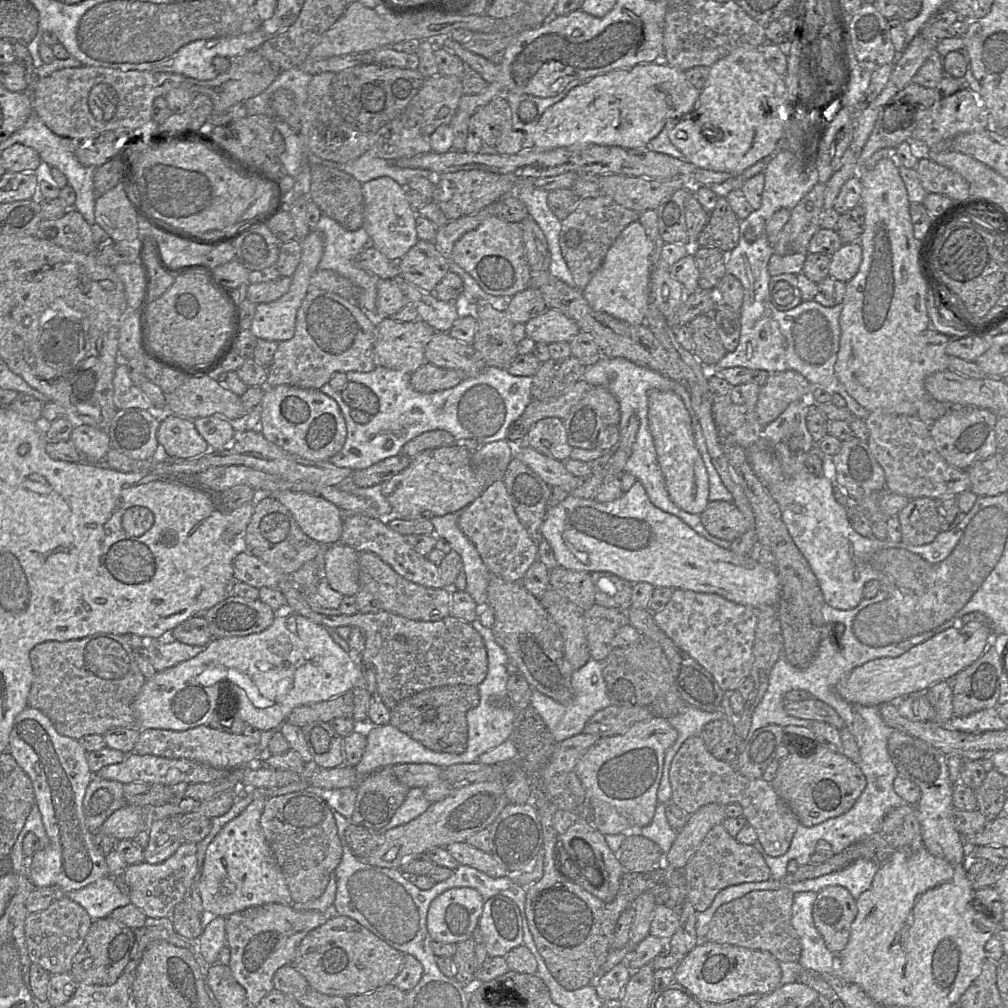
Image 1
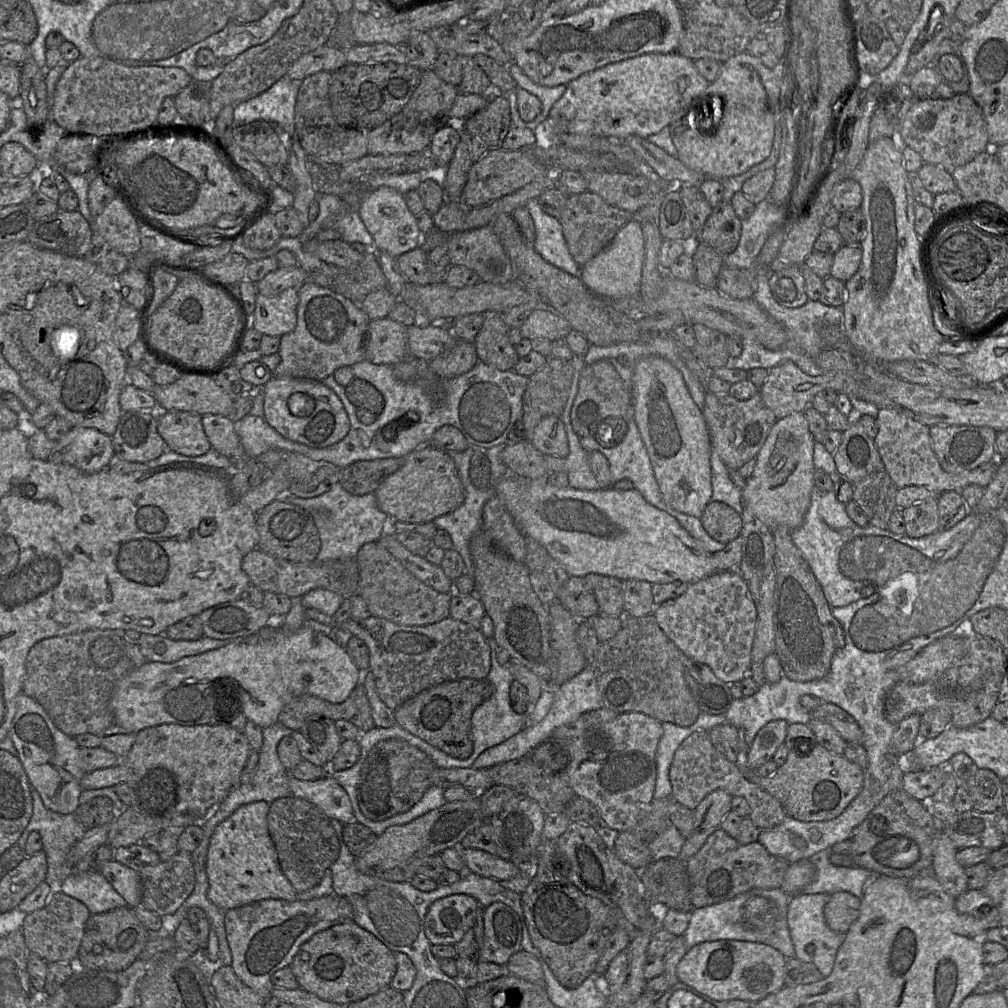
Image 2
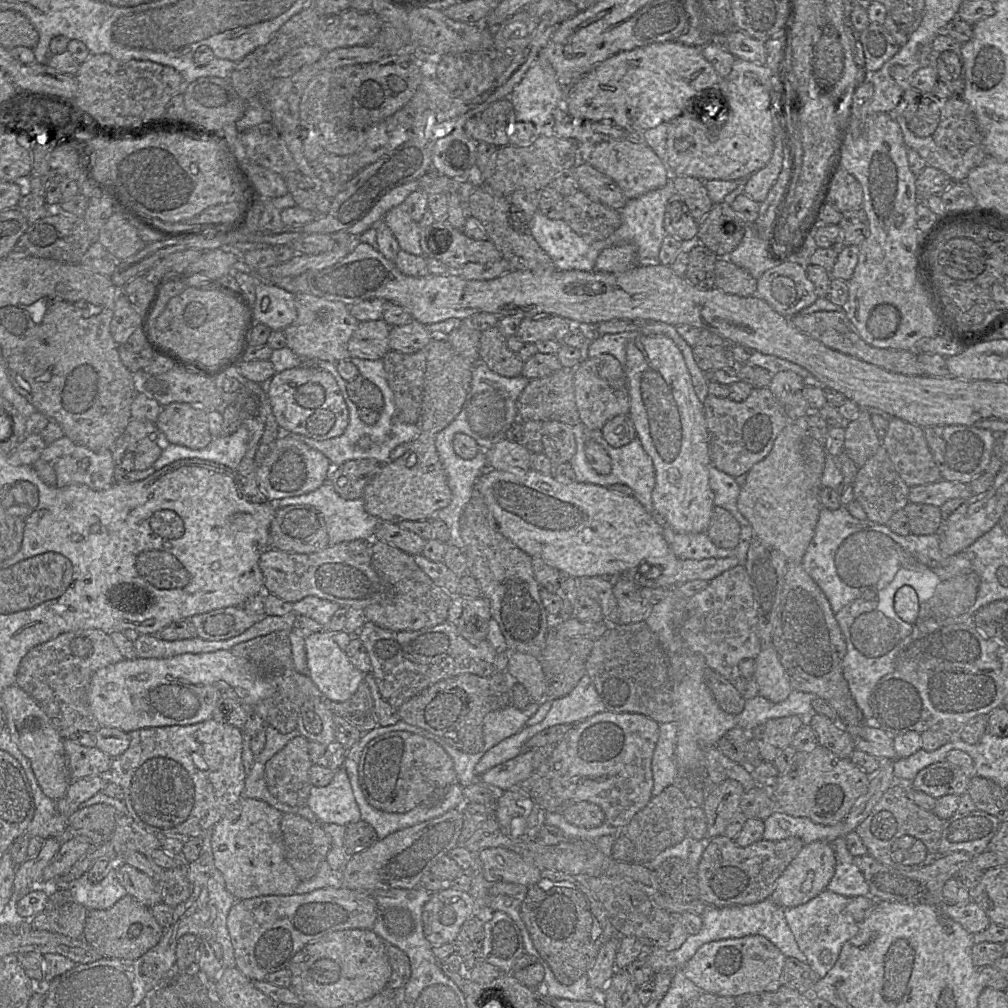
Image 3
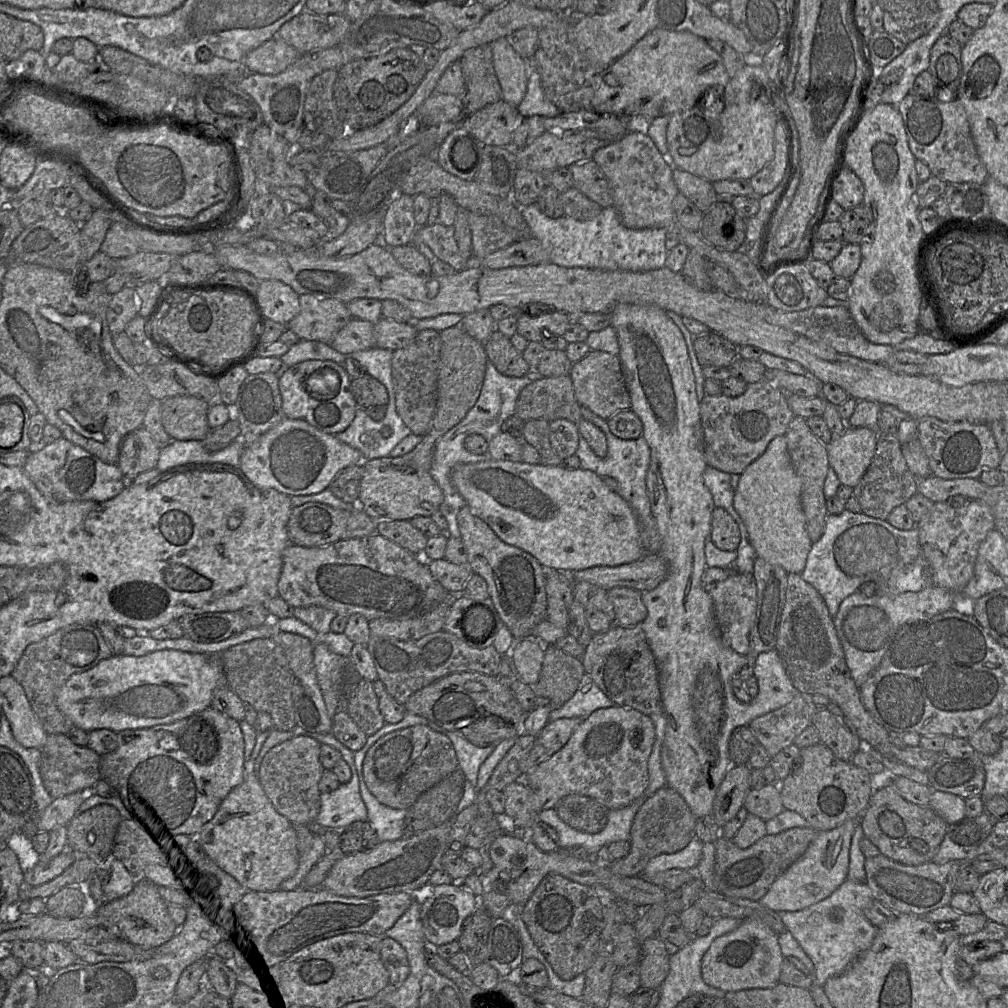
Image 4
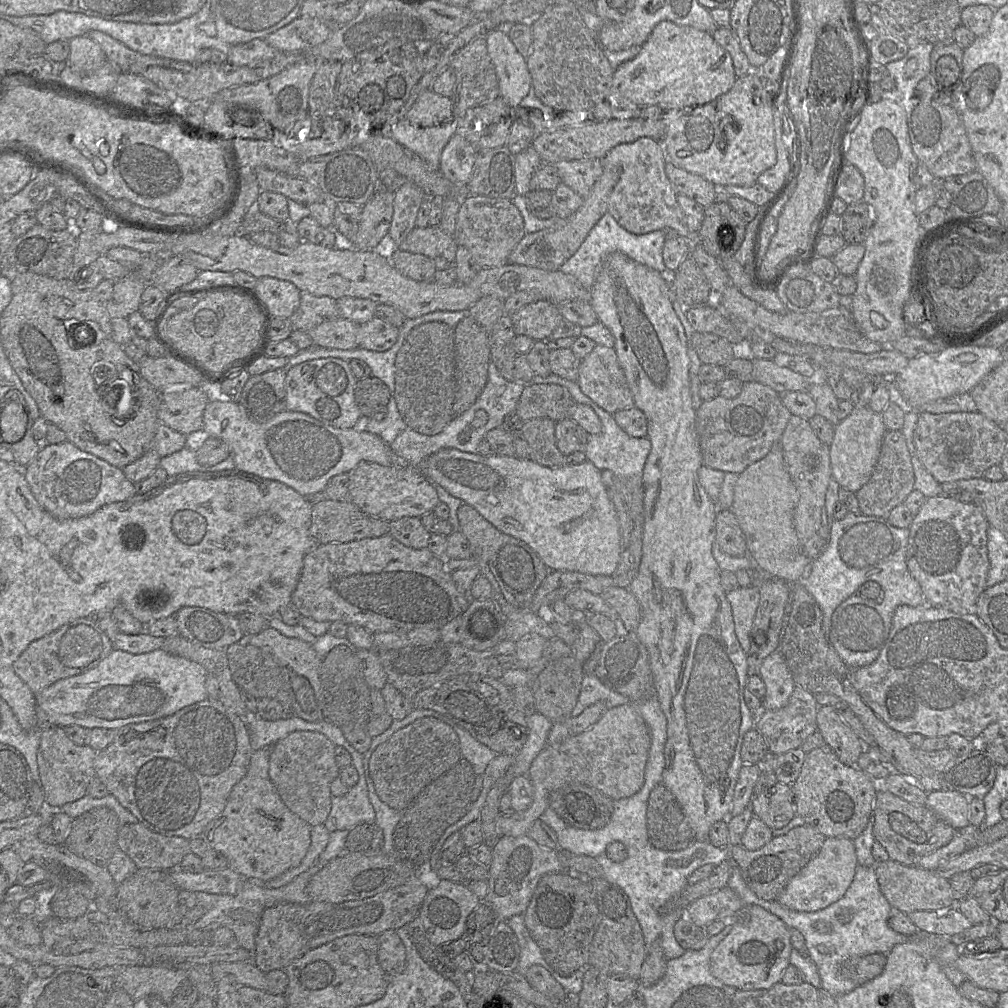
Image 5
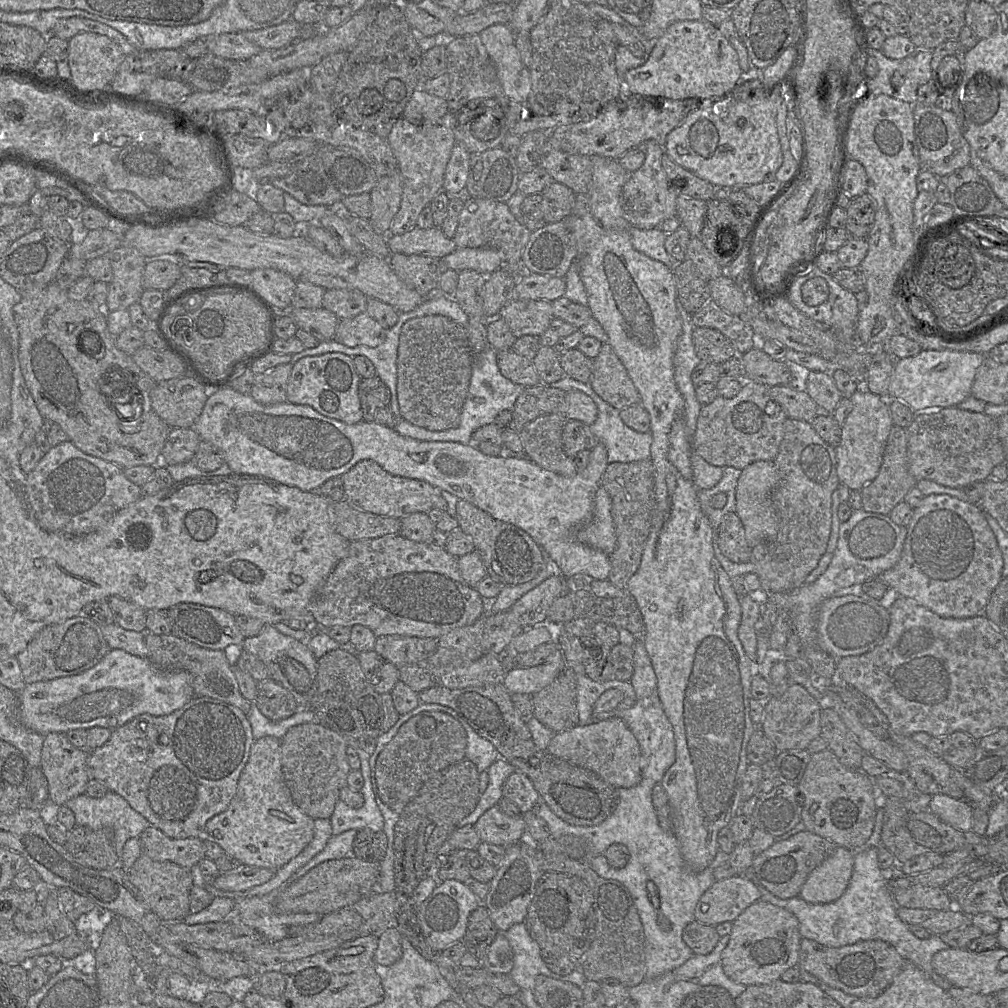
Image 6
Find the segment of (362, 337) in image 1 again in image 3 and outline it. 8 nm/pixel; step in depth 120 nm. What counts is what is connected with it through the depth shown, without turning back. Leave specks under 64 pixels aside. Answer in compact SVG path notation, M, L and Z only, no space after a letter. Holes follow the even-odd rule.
M308 293L296 294L296 320L283 332L286 346L304 359L319 359L331 363L350 359L348 342L359 321L350 313L350 306Z

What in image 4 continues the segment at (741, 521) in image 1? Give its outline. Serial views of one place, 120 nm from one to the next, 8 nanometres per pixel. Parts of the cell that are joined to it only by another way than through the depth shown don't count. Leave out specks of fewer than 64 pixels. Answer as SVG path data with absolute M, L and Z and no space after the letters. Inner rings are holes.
M715 507L712 512L710 539L722 551L735 551L740 544L739 526L723 508Z

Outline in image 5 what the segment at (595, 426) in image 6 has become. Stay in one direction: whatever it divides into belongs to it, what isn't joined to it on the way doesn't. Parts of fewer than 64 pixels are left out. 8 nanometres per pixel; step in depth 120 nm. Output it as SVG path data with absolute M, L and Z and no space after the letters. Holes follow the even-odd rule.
M558 375L535 376L531 383L535 384L558 384L566 388L576 404L585 404L591 407L599 417L603 430L600 434L588 434L585 450L586 458L599 470L610 470L617 477L642 476L644 466L651 451L651 442L648 437L635 438L629 436L616 423L614 415L606 412L581 391L575 381L566 380Z

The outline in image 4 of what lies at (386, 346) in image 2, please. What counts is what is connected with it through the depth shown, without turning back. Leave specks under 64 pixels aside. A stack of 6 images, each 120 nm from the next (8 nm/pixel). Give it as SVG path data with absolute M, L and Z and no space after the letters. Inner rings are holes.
M352 318L330 341L329 345L341 354L370 349L374 344L374 324Z

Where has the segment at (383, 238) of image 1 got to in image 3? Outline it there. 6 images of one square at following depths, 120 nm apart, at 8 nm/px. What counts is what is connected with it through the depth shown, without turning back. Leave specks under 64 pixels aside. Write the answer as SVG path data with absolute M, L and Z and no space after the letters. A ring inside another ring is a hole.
M404 203L389 210L382 220L398 241L401 250L423 255L420 246L420 227L404 207Z

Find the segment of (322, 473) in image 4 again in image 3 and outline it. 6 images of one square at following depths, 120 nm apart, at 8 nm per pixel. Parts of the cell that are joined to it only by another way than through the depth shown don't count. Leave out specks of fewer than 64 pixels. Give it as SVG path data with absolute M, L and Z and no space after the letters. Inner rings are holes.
M301 435L279 436L260 466L243 478L243 493L253 503L277 503L282 498L300 496L319 488L333 469L329 459L321 452L299 440Z

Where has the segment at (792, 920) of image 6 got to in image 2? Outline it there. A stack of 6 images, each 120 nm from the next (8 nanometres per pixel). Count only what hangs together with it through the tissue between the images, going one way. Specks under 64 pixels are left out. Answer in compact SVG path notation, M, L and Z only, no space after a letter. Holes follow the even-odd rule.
M737 940L703 942L690 948L676 967L678 981L716 1001L743 1000L752 1004L785 986L786 958L771 946Z

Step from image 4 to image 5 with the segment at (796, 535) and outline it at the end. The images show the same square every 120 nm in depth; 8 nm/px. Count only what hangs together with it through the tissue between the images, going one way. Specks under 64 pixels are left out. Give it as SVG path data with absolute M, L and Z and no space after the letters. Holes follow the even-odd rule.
M777 442L764 458L739 474L730 508L745 536L748 552L758 565L789 584L795 584L801 578L812 560L800 552L793 520L797 502L798 493L785 464L781 443Z

